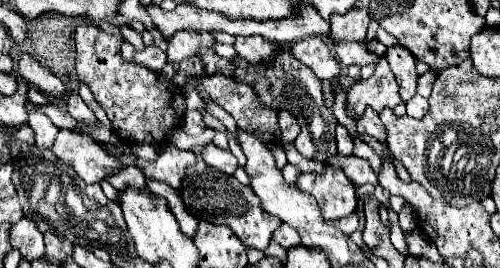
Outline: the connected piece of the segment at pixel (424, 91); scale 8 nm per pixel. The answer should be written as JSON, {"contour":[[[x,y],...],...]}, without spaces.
{"contour":[[[428,70],[426,74],[422,74],[422,76],[418,78],[418,94],[424,96],[424,98],[428,98],[430,92],[432,92],[434,82],[436,82],[436,72],[434,72],[434,70]]]}

